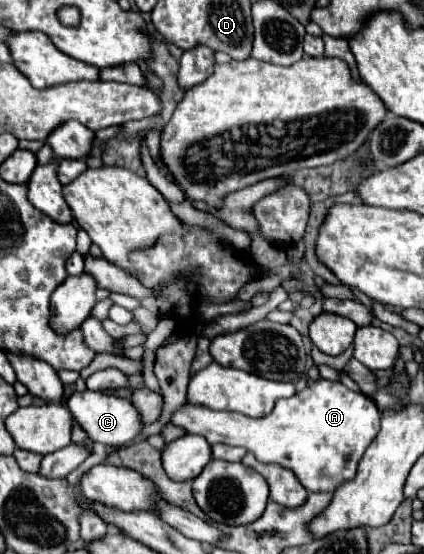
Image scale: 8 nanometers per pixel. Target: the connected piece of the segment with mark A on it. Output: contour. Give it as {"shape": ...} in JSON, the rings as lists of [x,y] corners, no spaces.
{"shape":[[[320,379],[290,399],[278,399],[274,411],[262,419],[184,403],[172,413],[170,423],[182,427],[190,435],[206,437],[210,445],[226,443],[244,447],[262,463],[276,463],[292,469],[308,491],[334,491],[356,475],[358,461],[380,431],[380,417],[370,397],[354,393],[338,381]]]}

